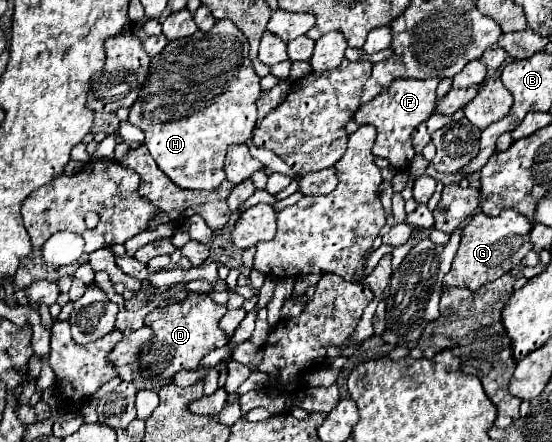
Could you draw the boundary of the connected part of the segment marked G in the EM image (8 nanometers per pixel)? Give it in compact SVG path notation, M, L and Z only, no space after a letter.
M504 209L498 217L476 213L468 221L468 225L462 229L460 249L456 253L450 273L444 277L444 291L452 287L478 291L482 285L502 277L504 273L514 271L524 259L524 255L532 249L532 243L528 237L530 227L532 227L532 221L512 209Z

